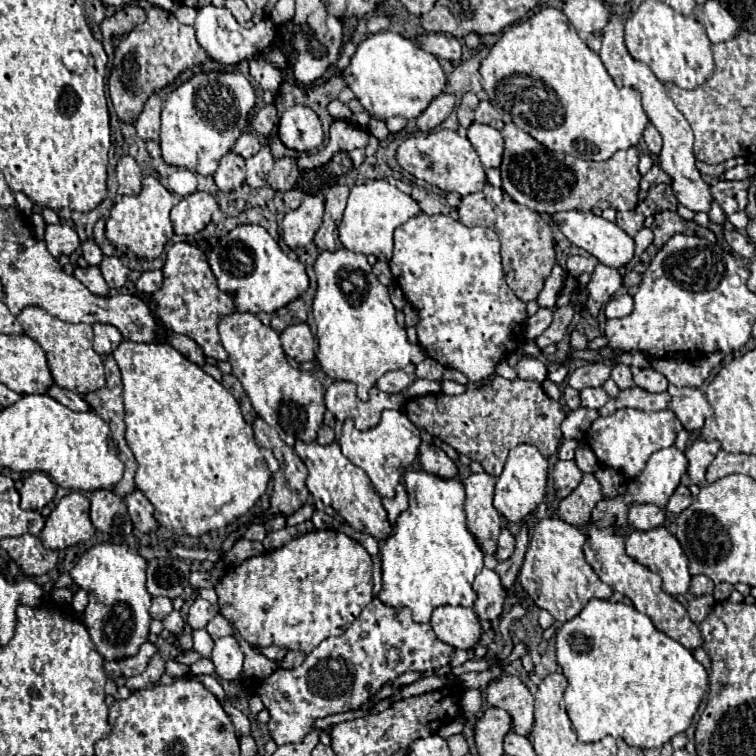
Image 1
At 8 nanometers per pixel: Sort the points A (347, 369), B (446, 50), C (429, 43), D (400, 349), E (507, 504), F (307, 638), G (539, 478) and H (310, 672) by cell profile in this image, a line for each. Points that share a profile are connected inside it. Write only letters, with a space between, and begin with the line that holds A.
A D
B C
E G
F
H

